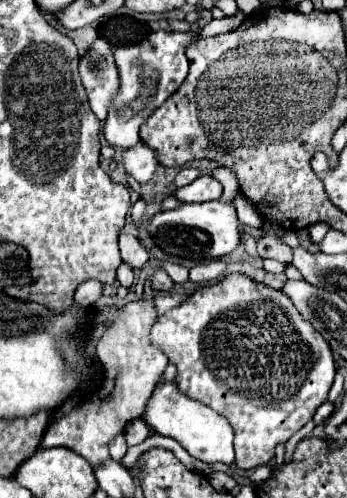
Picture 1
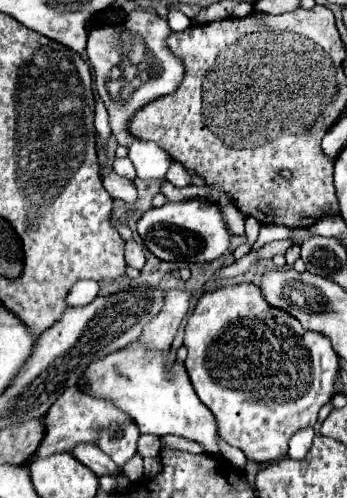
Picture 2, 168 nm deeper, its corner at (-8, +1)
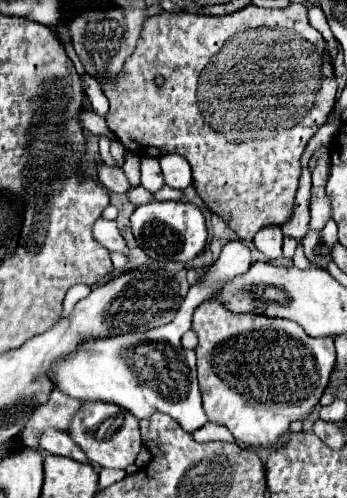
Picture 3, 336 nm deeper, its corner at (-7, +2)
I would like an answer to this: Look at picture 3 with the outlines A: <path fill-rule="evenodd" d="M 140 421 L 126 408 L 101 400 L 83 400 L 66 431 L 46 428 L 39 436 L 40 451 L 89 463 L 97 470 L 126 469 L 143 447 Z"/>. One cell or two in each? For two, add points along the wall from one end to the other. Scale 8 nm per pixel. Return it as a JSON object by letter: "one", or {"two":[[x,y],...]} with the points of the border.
{"A":{"two":[[66,430],[76,446],[88,462]]}}

